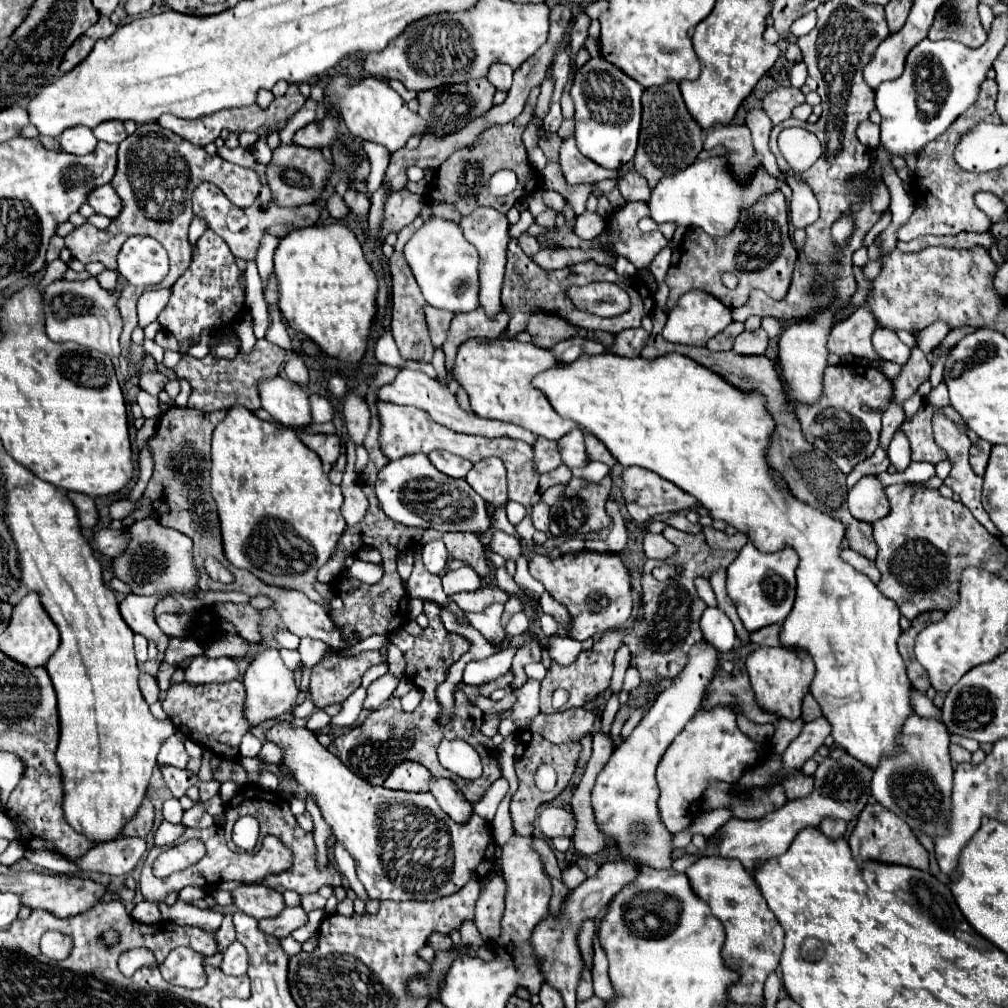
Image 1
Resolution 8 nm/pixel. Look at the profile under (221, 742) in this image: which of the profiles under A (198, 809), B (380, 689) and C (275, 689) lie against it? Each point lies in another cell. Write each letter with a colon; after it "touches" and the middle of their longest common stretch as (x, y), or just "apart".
A: apart
B: apart
C: touches (244, 702)

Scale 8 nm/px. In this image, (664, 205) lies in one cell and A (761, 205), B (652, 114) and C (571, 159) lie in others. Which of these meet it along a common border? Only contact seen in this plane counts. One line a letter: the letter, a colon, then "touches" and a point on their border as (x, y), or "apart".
A: touches (738, 215)
B: touches (667, 174)
C: apart

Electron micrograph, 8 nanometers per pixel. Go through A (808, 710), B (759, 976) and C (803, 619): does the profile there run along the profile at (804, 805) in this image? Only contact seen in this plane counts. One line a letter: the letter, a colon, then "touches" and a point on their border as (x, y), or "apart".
A: apart
B: touches (736, 859)
C: touches (860, 762)

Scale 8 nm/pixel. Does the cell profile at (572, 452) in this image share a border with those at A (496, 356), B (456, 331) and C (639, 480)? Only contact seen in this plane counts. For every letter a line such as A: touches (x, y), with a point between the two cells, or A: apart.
A: touches (566, 432)
B: apart
C: apart

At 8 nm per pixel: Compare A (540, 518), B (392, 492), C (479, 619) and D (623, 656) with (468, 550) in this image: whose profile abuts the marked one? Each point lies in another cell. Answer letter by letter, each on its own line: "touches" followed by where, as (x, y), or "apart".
A: apart
B: touches (462, 531)
C: apart
D: apart

